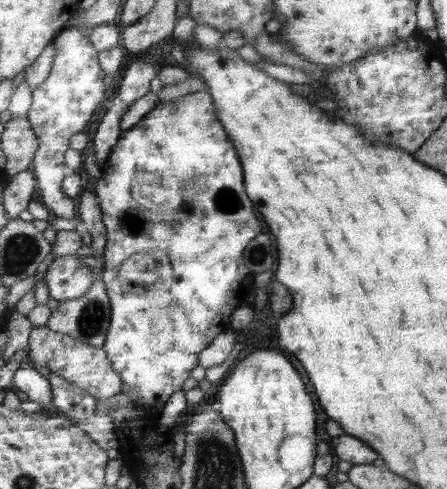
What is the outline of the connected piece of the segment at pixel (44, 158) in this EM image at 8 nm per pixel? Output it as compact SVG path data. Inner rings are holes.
M78 27L63 29L55 39L55 45L58 54L51 73L33 90L33 103L27 115L39 141L39 150L31 167L37 178L44 206L49 210L51 217L73 219L78 215L77 203L63 189L63 182L71 173L65 165L65 155L69 151L71 137L87 127L99 103L104 101L107 95L107 85L103 81L106 73L101 65L100 51L90 36L85 35Z

